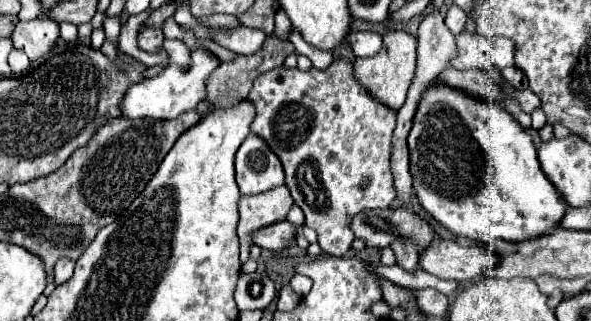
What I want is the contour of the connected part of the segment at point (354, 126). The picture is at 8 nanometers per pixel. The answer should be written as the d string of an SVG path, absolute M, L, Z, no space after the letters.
M345 59L335 61L327 71L314 67L307 71L285 67L271 69L255 79L247 101L255 107L251 131L261 137L281 159L285 185L293 201L305 213L305 225L319 233L319 245L327 255L343 257L355 239L349 229L349 221L365 209L389 207L397 195L389 165L395 111L379 105L371 95L367 95L367 91L355 81L351 63Z

